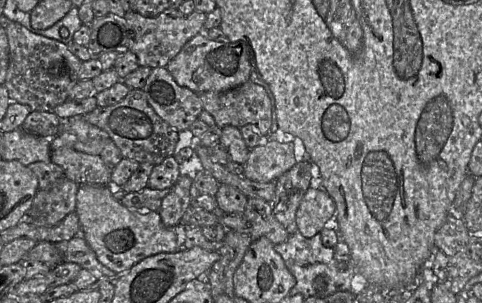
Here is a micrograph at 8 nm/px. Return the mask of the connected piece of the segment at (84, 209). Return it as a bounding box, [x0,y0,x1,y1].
[76,185,180,274]

